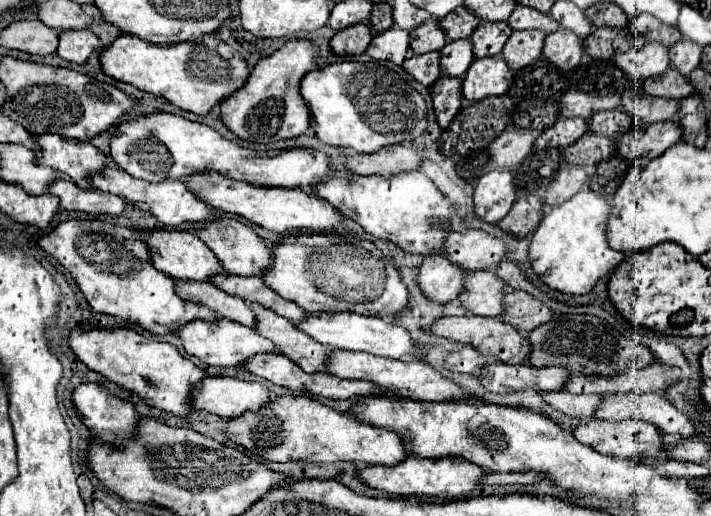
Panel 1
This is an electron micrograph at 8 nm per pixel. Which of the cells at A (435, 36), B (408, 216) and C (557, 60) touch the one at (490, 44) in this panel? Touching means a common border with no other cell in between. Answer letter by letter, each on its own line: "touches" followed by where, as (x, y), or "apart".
A: apart
B: apart
C: apart

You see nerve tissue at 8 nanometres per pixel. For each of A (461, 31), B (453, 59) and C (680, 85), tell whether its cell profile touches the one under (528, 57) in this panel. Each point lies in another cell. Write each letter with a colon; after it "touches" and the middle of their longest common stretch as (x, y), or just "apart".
A: apart
B: apart
C: apart

